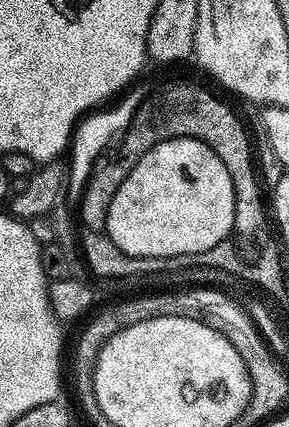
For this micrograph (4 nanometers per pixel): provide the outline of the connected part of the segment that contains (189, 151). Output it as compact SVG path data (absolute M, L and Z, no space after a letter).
M173 137L152 147L152 151L132 167L132 175L120 183L120 191L116 191L116 199L112 199L108 207L104 232L120 251L133 257L172 257L208 251L224 240L233 227L234 192L228 167L220 163L216 151L203 141Z

